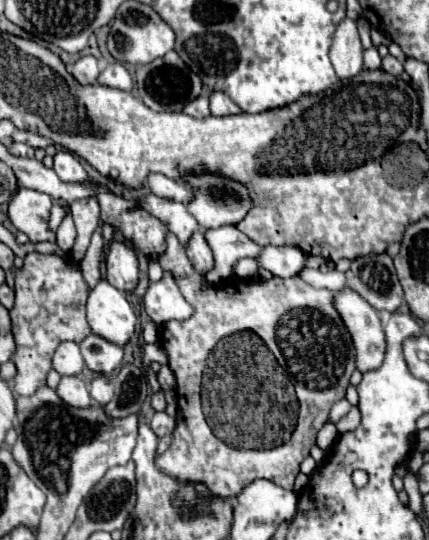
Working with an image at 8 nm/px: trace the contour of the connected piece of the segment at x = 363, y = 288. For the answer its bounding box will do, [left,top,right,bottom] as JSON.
[346,254,404,312]

